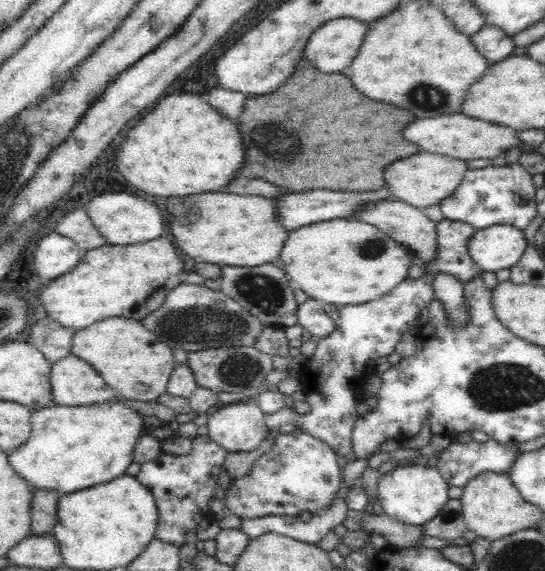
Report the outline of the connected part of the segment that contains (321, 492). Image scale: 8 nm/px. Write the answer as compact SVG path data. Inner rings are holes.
M298 430L284 435L278 435L273 441L272 448L264 453L246 475L236 478L225 491L225 507L241 519L254 519L264 515L282 515L286 517L298 517L304 511L309 511L314 517L327 510L335 503L334 495L340 489L340 467L338 467L337 454L324 441Z

